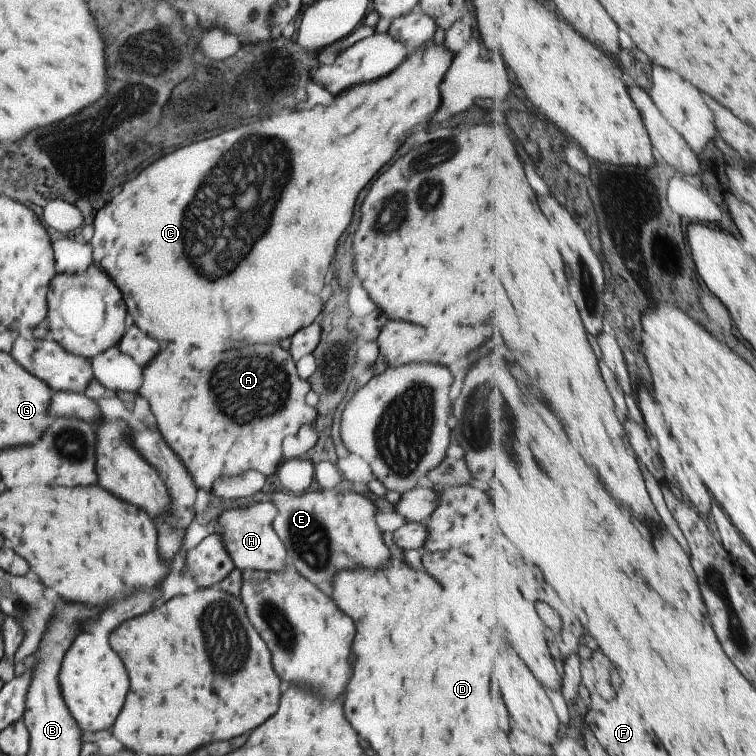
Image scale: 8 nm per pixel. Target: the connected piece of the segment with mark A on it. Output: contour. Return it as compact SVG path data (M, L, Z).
M168 344L144 370L144 386L140 388L140 394L148 400L160 434L164 438L172 438L166 442L180 456L196 486L211 494L212 486L220 478L240 476L246 470L258 470L265 477L276 473L284 460L284 438L296 436L302 426L313 424L317 416L317 410L306 404L306 394L310 392L309 380L300 378L290 352L268 344L244 346L240 350L212 356L210 368L198 370L194 378L188 378L188 372L184 372L184 378L178 378L178 372L184 366L182 356L184 350L180 350L178 344Z

